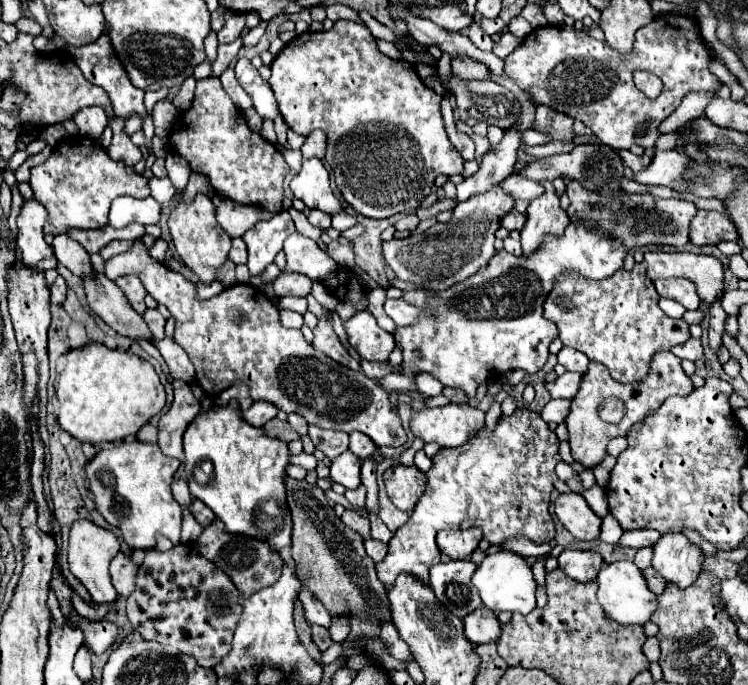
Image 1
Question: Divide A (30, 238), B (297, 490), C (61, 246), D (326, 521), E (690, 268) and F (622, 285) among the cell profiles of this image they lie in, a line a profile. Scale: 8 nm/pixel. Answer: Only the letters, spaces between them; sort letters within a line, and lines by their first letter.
A
B D
C
E
F

